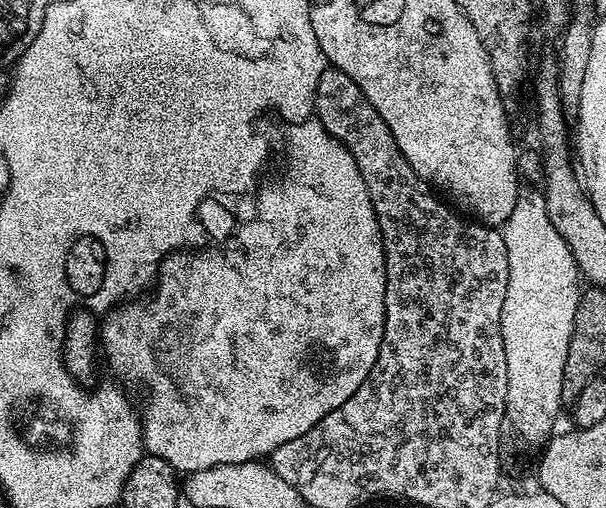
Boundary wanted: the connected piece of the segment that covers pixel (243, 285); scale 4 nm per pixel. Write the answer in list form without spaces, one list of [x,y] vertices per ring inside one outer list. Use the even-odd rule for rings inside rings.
[[[310,117],[296,124],[297,139],[293,143],[295,153],[293,160],[293,176],[287,186],[291,189],[287,205],[298,207],[298,211],[289,211],[291,221],[287,221],[287,241],[285,249],[268,253],[246,253],[240,249],[229,251],[198,250],[190,259],[177,259],[169,255],[161,263],[159,278],[152,292],[153,303],[144,307],[141,301],[125,301],[117,308],[110,310],[109,315],[99,327],[99,343],[103,348],[103,359],[118,375],[122,384],[130,383],[133,387],[142,387],[146,391],[145,411],[141,425],[144,439],[144,450],[150,455],[167,461],[178,473],[190,473],[197,470],[211,469],[215,466],[232,463],[251,463],[264,460],[272,455],[279,445],[287,445],[287,441],[295,441],[295,437],[303,437],[327,413],[339,409],[367,381],[375,361],[379,357],[379,349],[383,341],[385,328],[385,294],[387,293],[387,273],[385,272],[385,250],[383,237],[379,229],[379,221],[375,217],[375,209],[371,205],[371,197],[367,193],[367,185],[363,185],[363,173],[359,173],[359,165],[355,165],[355,157],[340,141],[331,137],[322,123]]]

